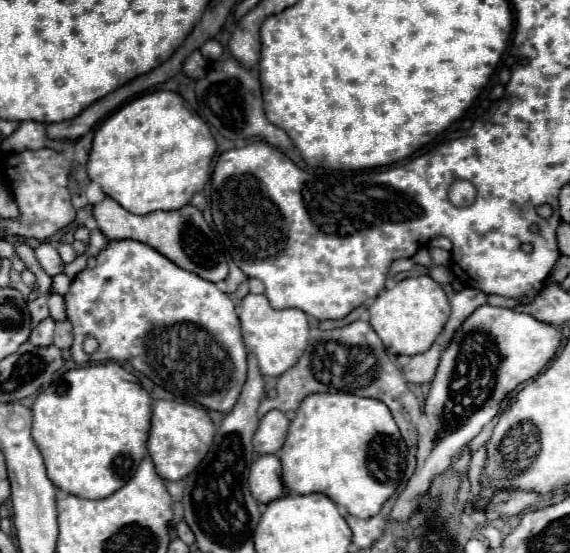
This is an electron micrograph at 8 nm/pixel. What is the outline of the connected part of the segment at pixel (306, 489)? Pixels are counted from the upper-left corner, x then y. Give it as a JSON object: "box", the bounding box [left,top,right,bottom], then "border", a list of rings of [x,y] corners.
{"box":[278,393,406,519],"border":[[[350,393],[308,395],[296,411],[296,419],[290,423],[284,447],[278,451],[282,461],[282,481],[290,491],[298,495],[324,493],[336,505],[342,505],[350,515],[360,519],[374,517],[396,491],[406,469],[406,455],[406,443],[390,415],[390,409],[382,401]]]}

